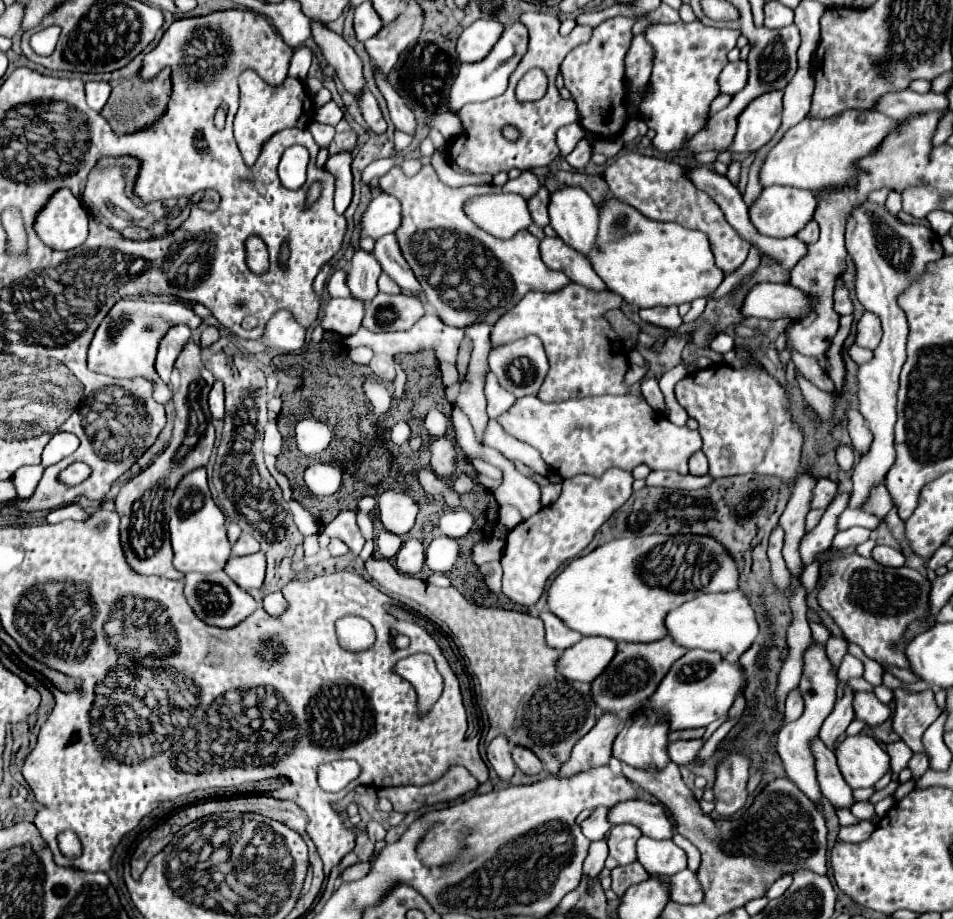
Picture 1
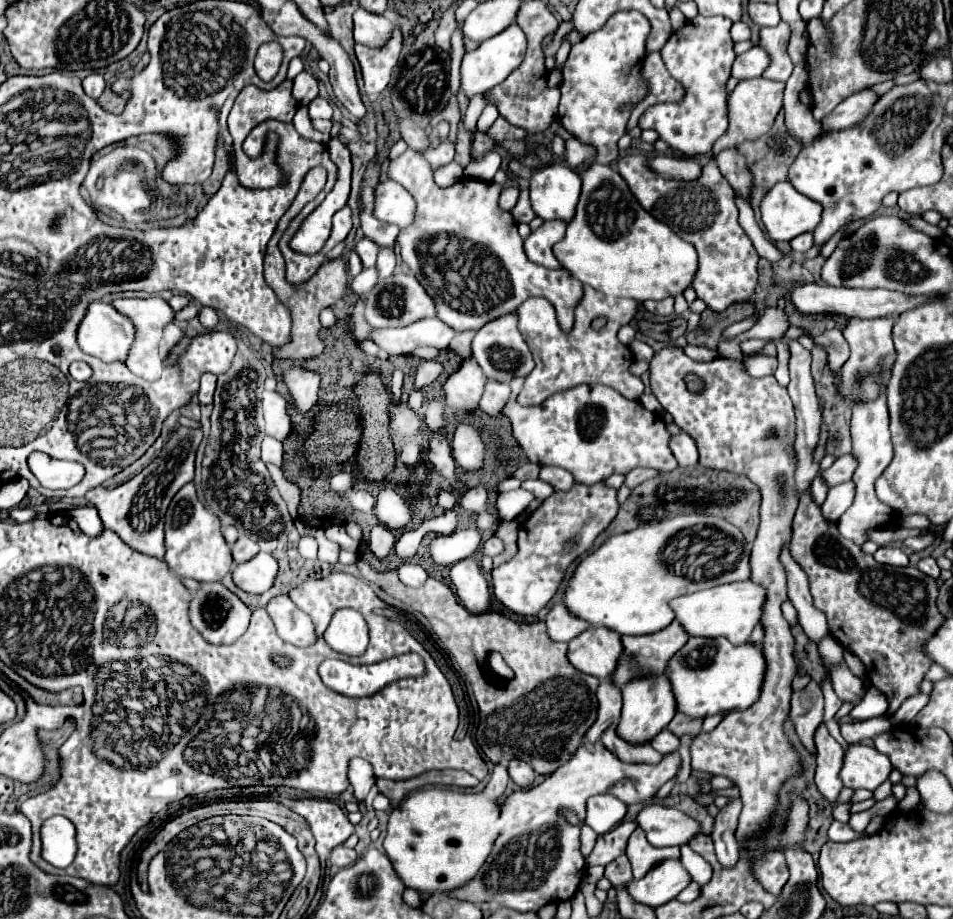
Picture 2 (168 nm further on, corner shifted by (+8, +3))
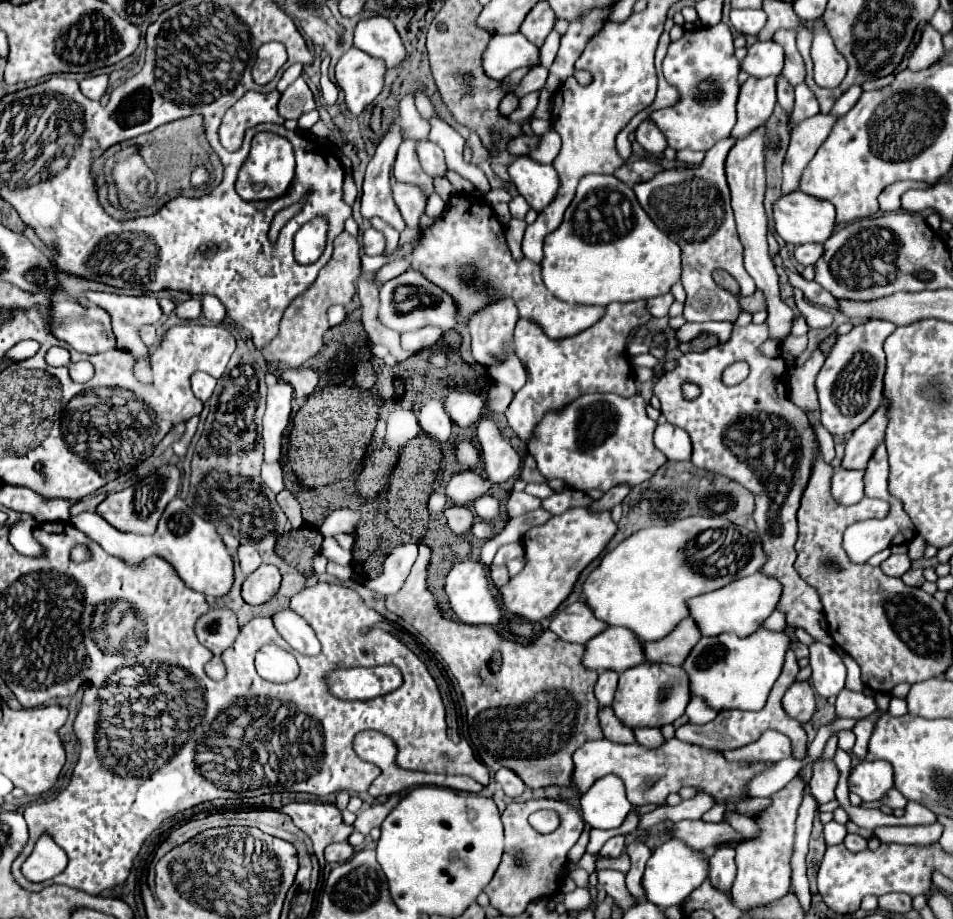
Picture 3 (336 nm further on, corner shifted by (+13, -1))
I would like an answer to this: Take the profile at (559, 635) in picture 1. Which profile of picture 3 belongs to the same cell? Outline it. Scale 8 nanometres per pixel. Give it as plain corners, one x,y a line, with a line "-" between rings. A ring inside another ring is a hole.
577,601
569,607
565,607
563,611
559,611
549,629
553,633
557,633
563,641
569,643
585,643
589,639
593,639
597,633
605,631
607,625
601,623
593,611
589,609
589,605
585,601

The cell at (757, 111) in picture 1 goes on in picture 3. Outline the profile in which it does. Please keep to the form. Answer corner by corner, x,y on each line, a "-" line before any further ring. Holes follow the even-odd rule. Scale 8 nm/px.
749,77
741,85
741,93
737,101
737,123
731,131
733,137
743,139
753,129
767,123
777,103
775,83
777,77
763,77
763,79

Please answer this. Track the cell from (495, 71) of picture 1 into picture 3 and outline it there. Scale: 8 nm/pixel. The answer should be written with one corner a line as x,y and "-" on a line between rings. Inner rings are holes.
521,33
493,35
483,55
485,73
491,79
505,79
511,71
521,67
537,67
539,49

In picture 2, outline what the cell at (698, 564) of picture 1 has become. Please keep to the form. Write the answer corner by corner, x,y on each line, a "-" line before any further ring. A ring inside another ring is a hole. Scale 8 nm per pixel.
682,515
662,523
648,523
606,539
596,551
582,557
564,589
564,605
568,613
582,617
592,627
614,629
620,635
656,633
674,621
674,613
668,607
670,599
724,583
746,581
750,575
748,557
750,547
744,543
742,533
720,517

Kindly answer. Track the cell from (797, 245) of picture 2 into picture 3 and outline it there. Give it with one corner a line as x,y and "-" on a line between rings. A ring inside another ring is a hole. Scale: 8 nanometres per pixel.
805,243
795,247
795,259
801,265
815,265
815,261
823,255
823,245
821,243

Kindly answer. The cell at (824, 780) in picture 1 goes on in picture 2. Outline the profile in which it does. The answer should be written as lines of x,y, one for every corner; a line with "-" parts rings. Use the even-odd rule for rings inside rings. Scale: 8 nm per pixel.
812,679
802,691
792,693
790,719
808,753
814,753
814,731
822,723
824,699
818,683

